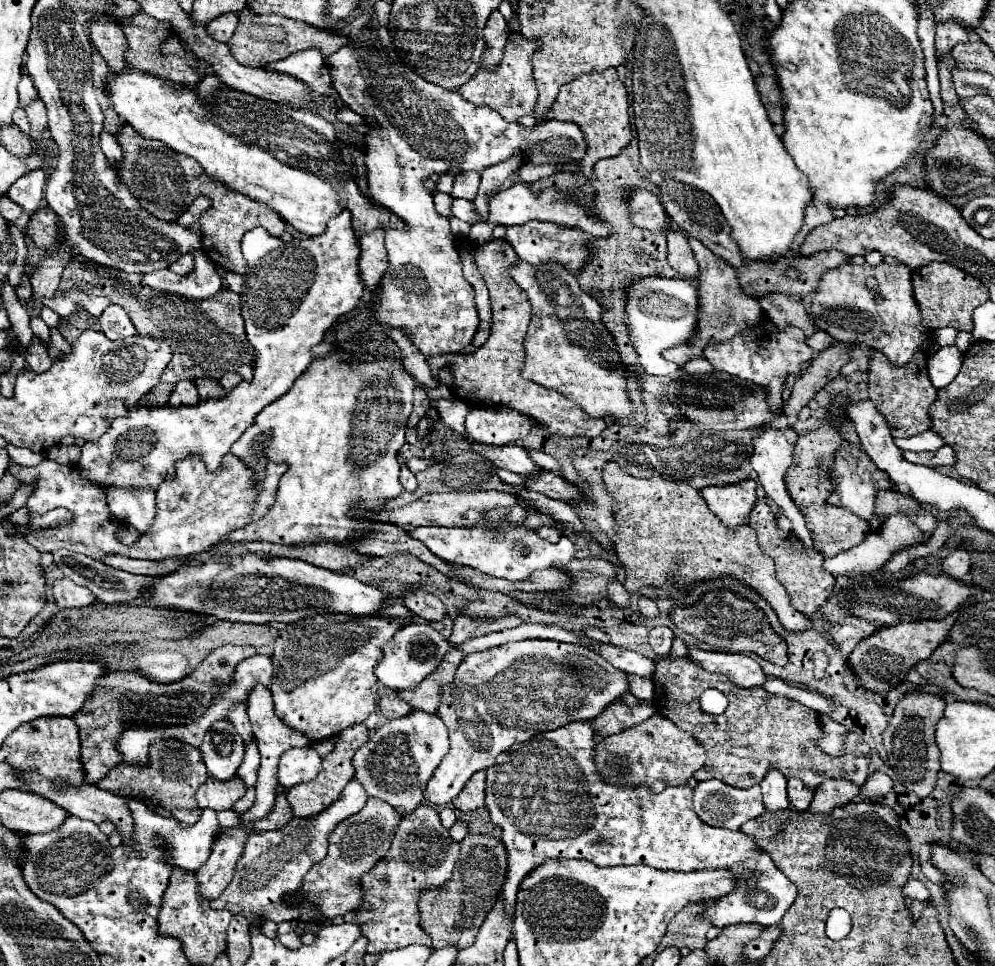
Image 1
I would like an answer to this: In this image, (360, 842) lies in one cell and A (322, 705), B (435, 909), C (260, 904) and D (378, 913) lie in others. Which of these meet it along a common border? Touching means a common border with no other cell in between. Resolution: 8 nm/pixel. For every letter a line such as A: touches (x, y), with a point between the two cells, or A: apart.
A: apart
B: apart
C: touches (328, 842)
D: touches (377, 863)

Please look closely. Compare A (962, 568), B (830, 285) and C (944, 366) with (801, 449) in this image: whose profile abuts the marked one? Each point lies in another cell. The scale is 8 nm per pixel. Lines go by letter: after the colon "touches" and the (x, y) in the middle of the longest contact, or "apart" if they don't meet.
A: apart
B: apart
C: apart

